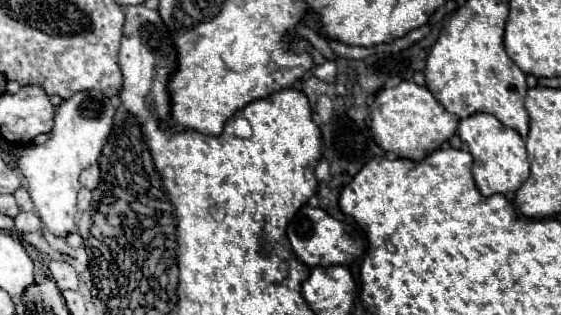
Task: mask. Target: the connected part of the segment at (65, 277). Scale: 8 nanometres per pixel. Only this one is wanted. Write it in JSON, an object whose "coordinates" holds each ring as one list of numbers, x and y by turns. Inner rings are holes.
{"coordinates":[[51,259,47,263,47,267,49,267,49,273,51,273,51,277,55,279,55,283,57,283,57,287,61,291,65,291,65,289,77,289,79,281,77,281,75,267,71,263,67,263,63,259]]}

